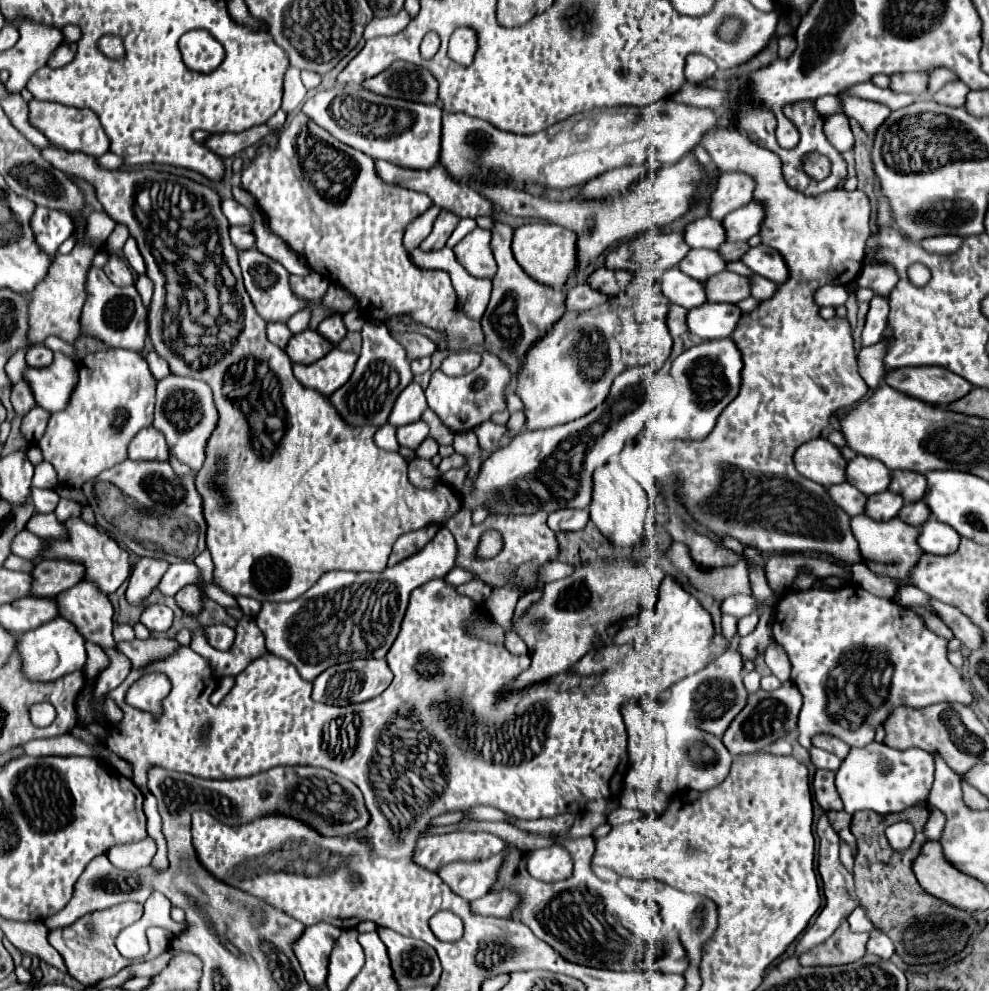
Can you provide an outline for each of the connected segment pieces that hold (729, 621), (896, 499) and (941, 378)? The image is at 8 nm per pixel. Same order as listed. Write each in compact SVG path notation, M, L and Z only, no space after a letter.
M722 616L722 638L726 638L728 642L734 638L736 634L736 618L732 616Z
M884 490L882 494L868 496L864 514L874 518L874 520L890 520L898 514L898 510L902 506L904 506L904 500L898 494L890 492L890 490Z
M920 366L920 368L898 368L888 370L884 382L906 396L914 396L928 404L946 406L962 396L966 396L972 388L962 376L940 368L940 366Z

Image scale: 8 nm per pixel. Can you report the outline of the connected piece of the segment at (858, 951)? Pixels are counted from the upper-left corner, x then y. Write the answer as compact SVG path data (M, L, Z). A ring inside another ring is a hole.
M842 924L824 944L800 956L802 966L840 966L860 960L866 954L866 942L870 934L854 934L848 924Z

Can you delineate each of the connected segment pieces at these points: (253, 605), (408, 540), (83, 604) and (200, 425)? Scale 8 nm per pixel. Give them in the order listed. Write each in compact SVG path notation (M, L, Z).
M238 596L238 598L236 598L236 602L238 602L238 606L242 608L242 612L244 612L246 616L256 616L256 614L258 614L258 610L260 610L260 602L258 602L258 600L254 600L254 598Z
M428 526L428 528L416 530L416 532L402 534L402 536L396 540L394 548L392 548L388 566L394 566L394 564L398 564L400 560L404 560L404 558L420 552L420 550L426 546L426 542L430 542L430 538L438 532L438 528L440 528L440 526Z
M78 582L70 590L56 596L58 612L72 622L76 630L102 648L114 648L112 614L114 608L106 594L90 582Z
M170 374L168 378L158 382L156 388L156 410L154 410L154 428L166 436L170 452L182 464L190 466L198 472L204 464L204 450L206 442L216 428L218 412L212 402L210 386L192 378L180 378Z

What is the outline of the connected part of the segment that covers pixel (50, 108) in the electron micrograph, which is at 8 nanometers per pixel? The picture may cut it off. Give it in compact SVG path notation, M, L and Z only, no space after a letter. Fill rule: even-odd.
M32 100L30 102L30 122L34 122L36 128L42 130L42 134L58 148L70 150L70 152L86 152L90 156L102 156L108 152L108 136L104 134L98 116L88 108L68 108L54 102L42 102Z

